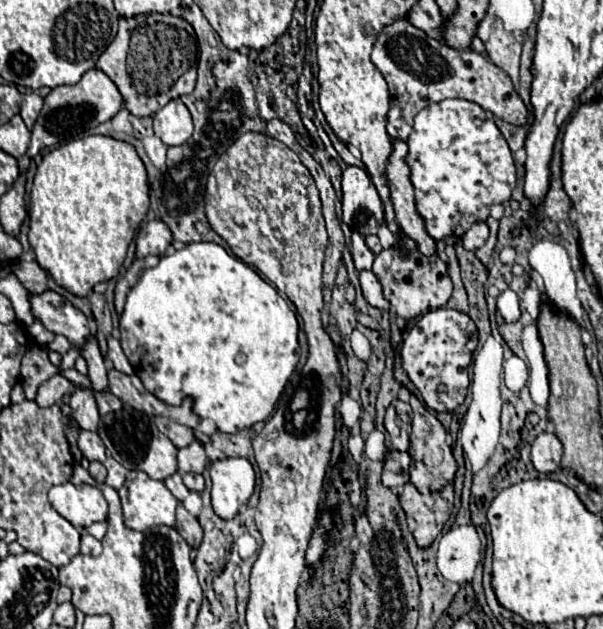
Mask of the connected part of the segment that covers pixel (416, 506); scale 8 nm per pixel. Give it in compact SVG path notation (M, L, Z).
M407 483L399 495L401 507L407 517L413 517L417 527L413 531L419 549L427 549L435 537L443 531L453 509L453 485L447 485L439 493L421 495L415 485Z

